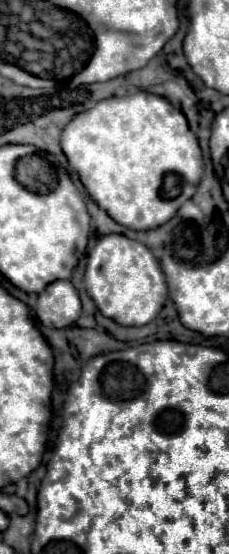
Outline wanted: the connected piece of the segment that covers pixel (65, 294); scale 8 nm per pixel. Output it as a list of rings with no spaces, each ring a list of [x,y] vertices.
[[[56,280],[38,296],[36,316],[46,328],[66,328],[78,320],[82,304],[70,280]]]

